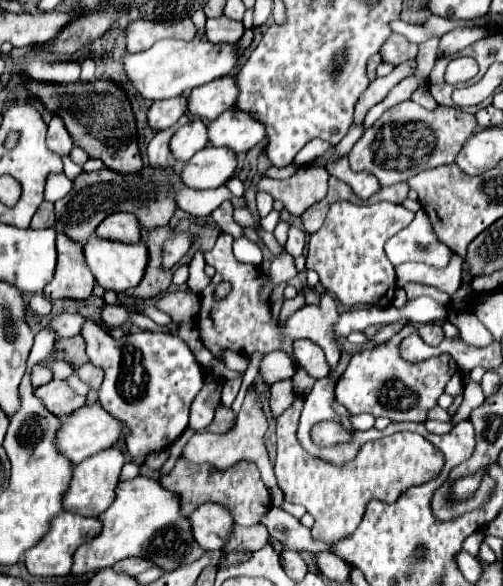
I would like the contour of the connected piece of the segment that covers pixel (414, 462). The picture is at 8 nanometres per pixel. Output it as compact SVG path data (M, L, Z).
M296 394L290 408L276 418L278 452L274 472L284 496L294 504L302 504L308 510L308 514L314 516L314 540L336 542L352 534L364 516L364 506L372 498L392 504L406 488L436 478L436 474L440 474L444 466L444 456L440 454L440 450L436 450L434 444L430 444L420 434L412 432L398 432L382 440L368 442L360 448L352 462L344 462L340 466L322 458L314 458L308 452L304 452L296 438L302 406L304 396Z

